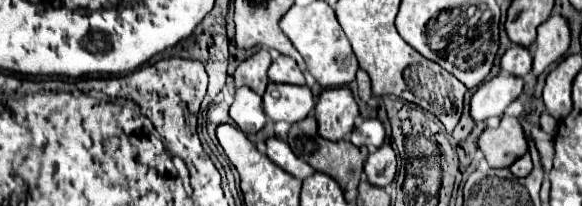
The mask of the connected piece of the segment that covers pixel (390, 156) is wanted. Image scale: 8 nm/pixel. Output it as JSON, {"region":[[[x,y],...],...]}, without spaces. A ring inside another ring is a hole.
{"region":[[[382,145],[378,151],[368,155],[364,163],[364,173],[368,177],[368,183],[376,187],[386,187],[392,183],[396,175],[396,155],[390,145]]]}

